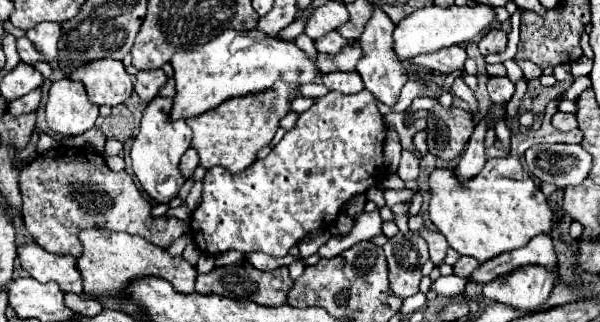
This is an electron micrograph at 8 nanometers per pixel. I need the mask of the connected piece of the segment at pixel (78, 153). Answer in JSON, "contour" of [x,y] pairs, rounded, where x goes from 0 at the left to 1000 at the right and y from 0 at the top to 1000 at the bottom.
{"contour":[[[95,453],[85,460],[72,478],[65,478],[58,497],[52,497],[32,540],[32,590],[38,615],[38,683],[55,733],[55,745],[72,764],[82,783],[102,783],[102,789],[118,789],[132,795],[138,783],[138,764],[128,739],[132,714],[142,708],[178,708],[178,714],[195,714],[195,720],[212,720],[212,727],[228,727],[268,770],[278,770],[288,745],[295,745],[302,727],[312,714],[312,689],[295,683],[295,677],[255,677],[252,671],[252,627],[242,621],[218,547],[205,534],[188,534],[178,509],[175,491],[152,460],[122,460],[122,453]]]}

